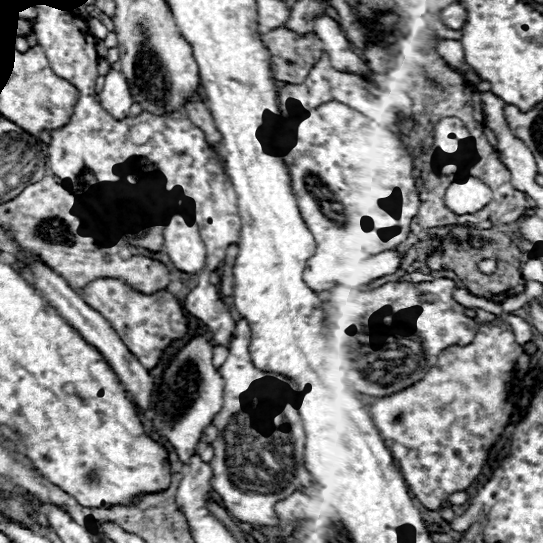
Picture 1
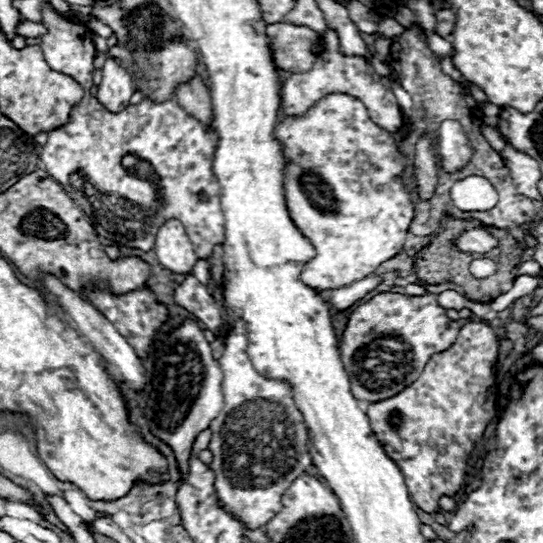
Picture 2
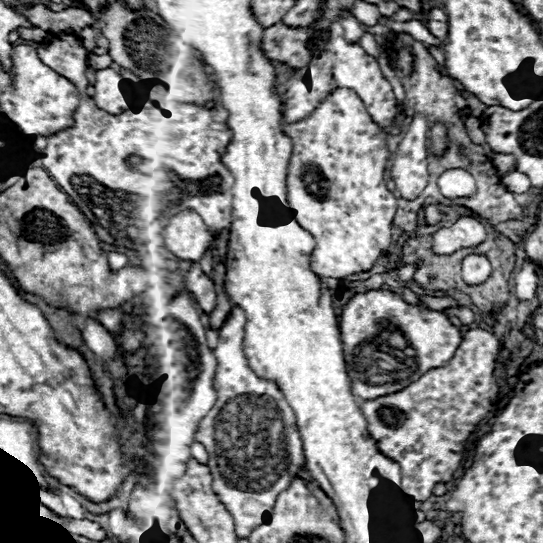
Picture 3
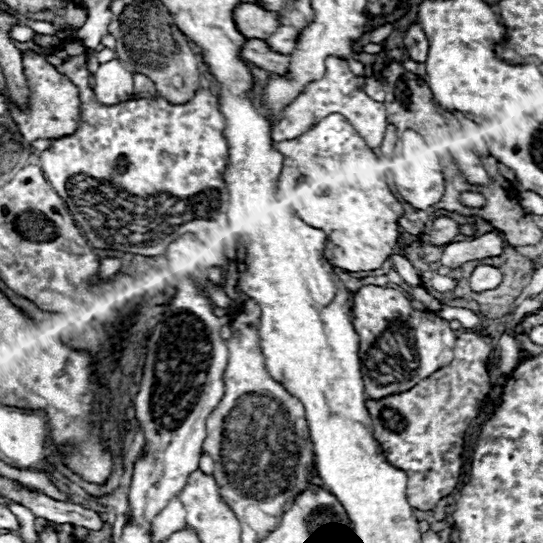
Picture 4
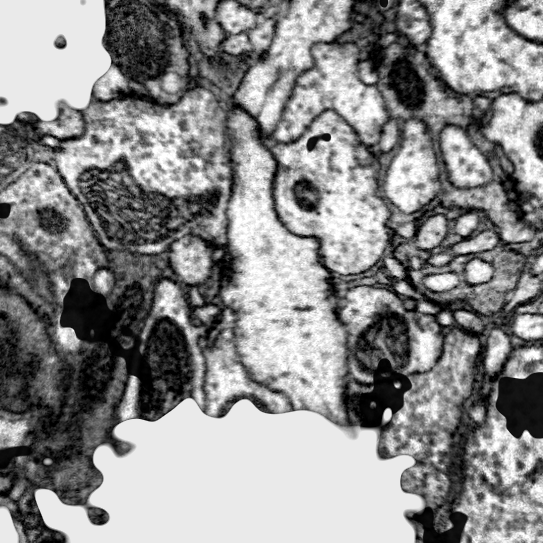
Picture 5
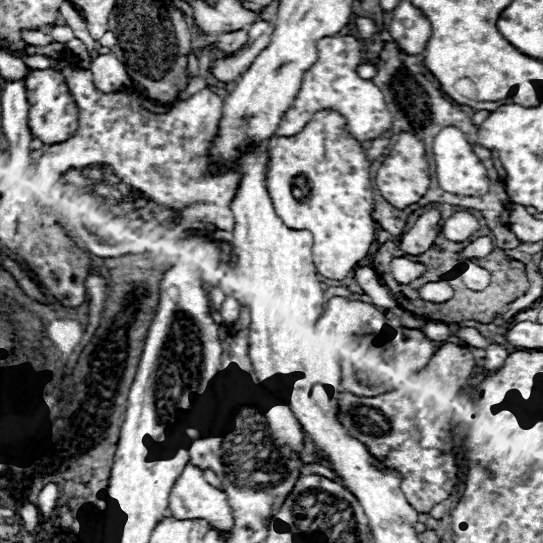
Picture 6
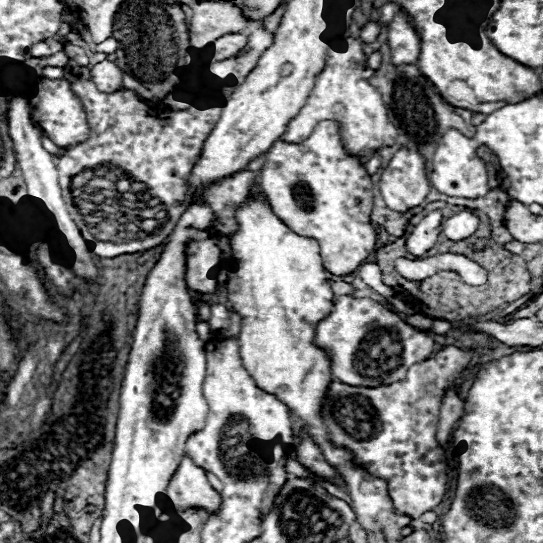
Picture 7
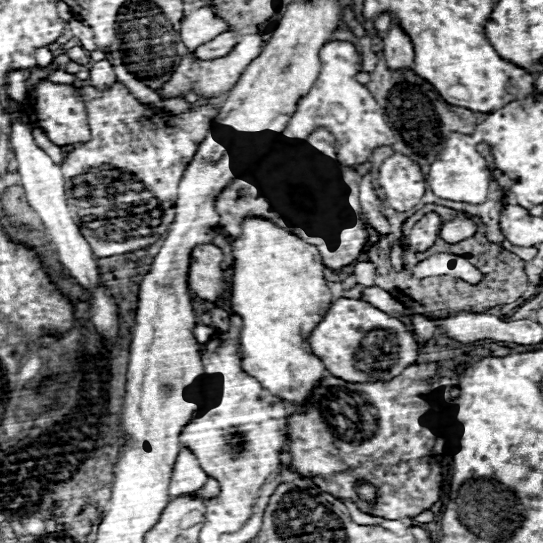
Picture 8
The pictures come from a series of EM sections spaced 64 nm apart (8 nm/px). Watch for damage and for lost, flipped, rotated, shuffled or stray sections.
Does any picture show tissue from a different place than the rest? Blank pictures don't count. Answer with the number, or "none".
none

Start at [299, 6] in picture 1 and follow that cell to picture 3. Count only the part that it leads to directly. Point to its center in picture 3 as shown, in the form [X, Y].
[306, 11]

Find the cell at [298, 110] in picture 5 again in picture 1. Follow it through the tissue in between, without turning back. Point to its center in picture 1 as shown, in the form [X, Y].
[326, 84]

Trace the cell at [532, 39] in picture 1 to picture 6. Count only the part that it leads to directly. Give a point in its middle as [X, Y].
[466, 45]

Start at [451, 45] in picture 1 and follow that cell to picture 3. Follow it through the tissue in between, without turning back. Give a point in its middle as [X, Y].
[418, 29]

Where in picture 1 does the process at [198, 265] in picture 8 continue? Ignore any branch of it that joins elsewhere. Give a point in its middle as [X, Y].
[183, 242]

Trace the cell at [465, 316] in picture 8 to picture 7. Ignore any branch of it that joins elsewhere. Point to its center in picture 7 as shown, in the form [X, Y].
[528, 332]

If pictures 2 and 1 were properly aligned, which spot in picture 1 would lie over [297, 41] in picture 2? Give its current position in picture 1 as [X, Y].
[287, 53]

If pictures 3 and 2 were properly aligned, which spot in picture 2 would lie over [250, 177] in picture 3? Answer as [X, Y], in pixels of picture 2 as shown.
[238, 188]

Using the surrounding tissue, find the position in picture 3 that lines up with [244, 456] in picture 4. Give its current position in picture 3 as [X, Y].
[234, 451]

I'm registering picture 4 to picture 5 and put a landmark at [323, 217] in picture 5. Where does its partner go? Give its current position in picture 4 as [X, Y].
[329, 207]

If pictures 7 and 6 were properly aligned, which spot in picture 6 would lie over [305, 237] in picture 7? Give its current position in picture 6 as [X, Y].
[299, 232]

